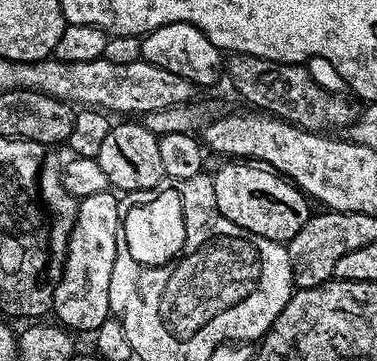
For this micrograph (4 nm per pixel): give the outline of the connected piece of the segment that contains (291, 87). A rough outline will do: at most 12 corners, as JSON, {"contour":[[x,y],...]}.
{"contour":[[231,54],[225,74],[248,107],[339,132],[357,117],[303,64]]}

